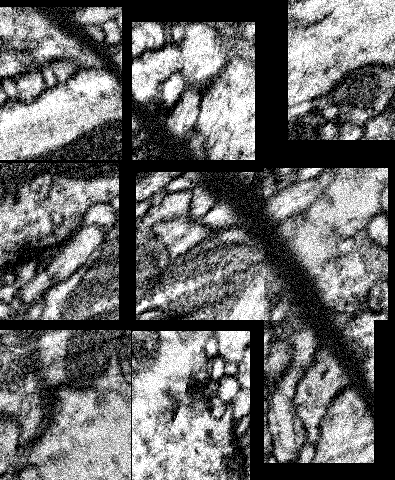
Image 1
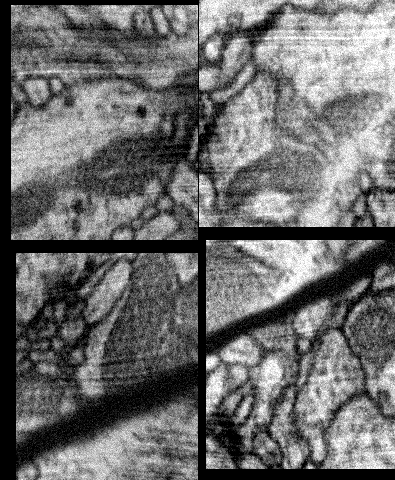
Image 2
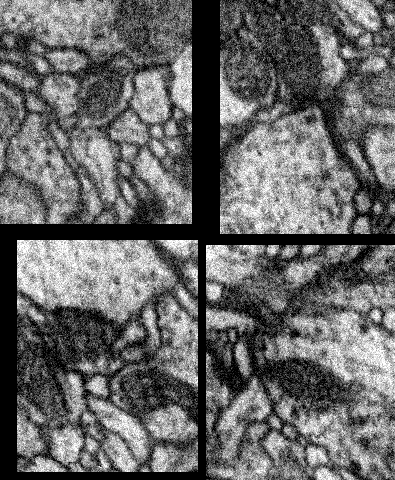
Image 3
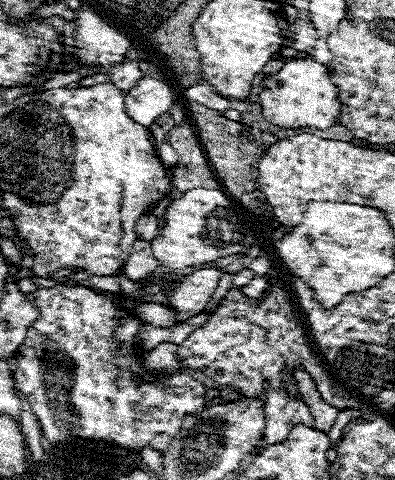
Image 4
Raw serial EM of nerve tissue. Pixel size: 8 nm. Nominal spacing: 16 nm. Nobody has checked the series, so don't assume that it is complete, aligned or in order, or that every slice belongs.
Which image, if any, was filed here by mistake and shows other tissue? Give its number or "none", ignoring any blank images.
4

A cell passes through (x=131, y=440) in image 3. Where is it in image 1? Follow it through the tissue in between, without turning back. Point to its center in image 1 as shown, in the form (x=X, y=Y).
(x=292, y=201)

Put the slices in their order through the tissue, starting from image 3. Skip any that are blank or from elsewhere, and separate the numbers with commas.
3, 2, 1

